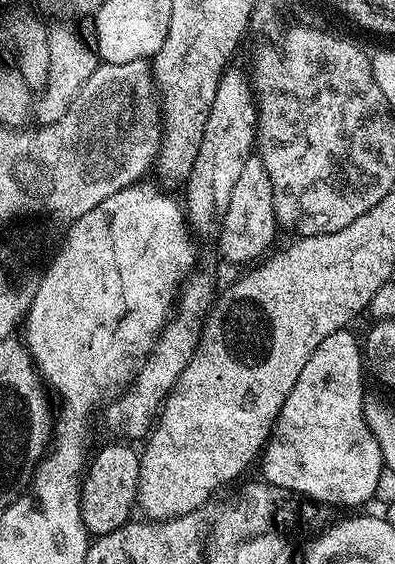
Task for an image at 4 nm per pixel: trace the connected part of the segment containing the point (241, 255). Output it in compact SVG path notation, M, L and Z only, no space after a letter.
M259 155L246 159L246 167L242 167L238 183L234 183L234 195L230 195L228 207L223 210L219 225L220 253L228 261L255 262L273 248L272 240L275 239L276 233L278 234L274 215L274 191L264 160Z

